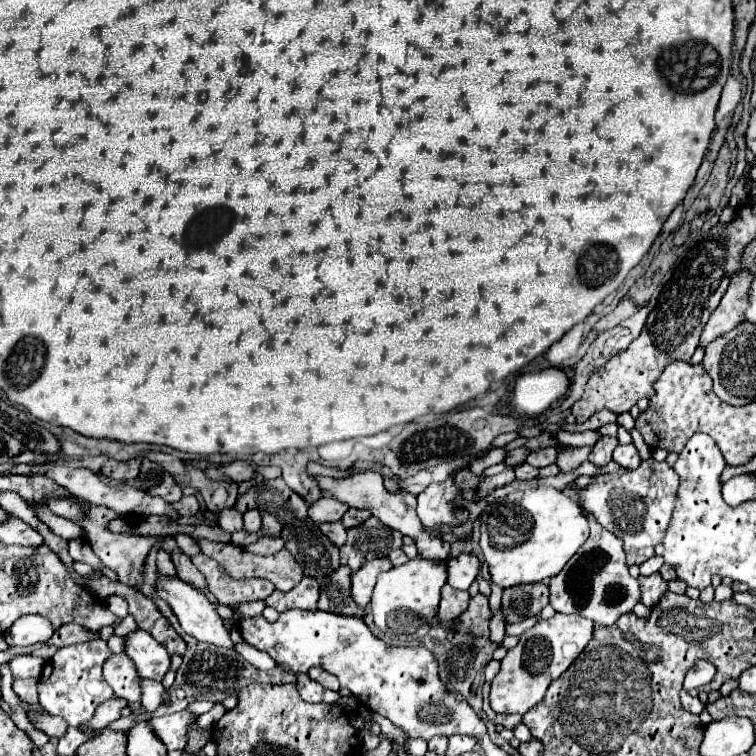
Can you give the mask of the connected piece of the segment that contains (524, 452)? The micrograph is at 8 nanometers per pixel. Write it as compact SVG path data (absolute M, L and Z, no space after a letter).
M520 447L509 451L505 459L506 466L515 466L524 463L531 451L526 447Z

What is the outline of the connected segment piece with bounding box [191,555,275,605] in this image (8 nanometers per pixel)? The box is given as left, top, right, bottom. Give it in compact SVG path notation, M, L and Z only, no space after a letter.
M195 555L195 557L191 557L191 561L205 575L209 591L223 605L267 599L275 589L273 583L269 583L265 579L233 579L217 561L213 561L207 555Z

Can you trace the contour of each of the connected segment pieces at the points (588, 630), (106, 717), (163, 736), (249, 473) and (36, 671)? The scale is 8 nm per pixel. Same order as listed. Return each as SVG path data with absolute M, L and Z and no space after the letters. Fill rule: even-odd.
M563 615L537 623L533 629L521 635L521 641L515 649L509 649L501 663L501 671L491 683L491 709L495 713L519 713L525 715L531 707L535 707L543 697L553 679L557 679L587 647L593 635L593 621L581 615ZM527 661L531 661L531 671L527 669Z
M109 699L105 703L101 703L95 711L95 715L89 719L88 722L82 725L85 731L95 731L95 729L103 729L105 725L109 725L111 721L119 719L121 715L121 709L125 707L127 703L123 699Z
M179 711L179 713L173 713L173 715L153 717L151 729L163 741L163 745L167 749L183 749L185 739L187 739L187 727L193 721L195 721L195 717L191 713Z
M233 461L229 465L223 465L221 467L223 473L227 473L235 483L241 483L241 481L249 481L257 475L255 467L249 463L249 461Z
M29 653L13 657L9 668L15 678L39 678L45 663L45 659Z

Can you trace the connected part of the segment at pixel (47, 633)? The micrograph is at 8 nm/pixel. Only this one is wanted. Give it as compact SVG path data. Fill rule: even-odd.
M25 615L13 623L13 627L5 633L5 641L9 647L29 647L37 643L45 643L53 635L53 625L45 617Z

